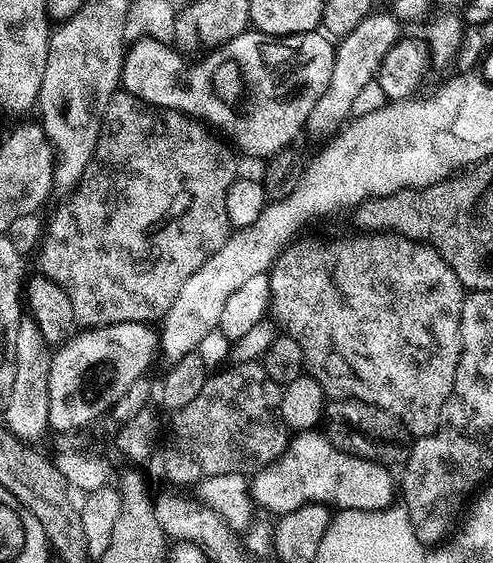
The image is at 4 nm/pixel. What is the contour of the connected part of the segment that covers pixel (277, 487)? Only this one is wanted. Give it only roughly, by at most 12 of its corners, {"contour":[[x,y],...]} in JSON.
{"contour":[[295,433],[251,477],[257,509],[393,503],[385,465]]}

